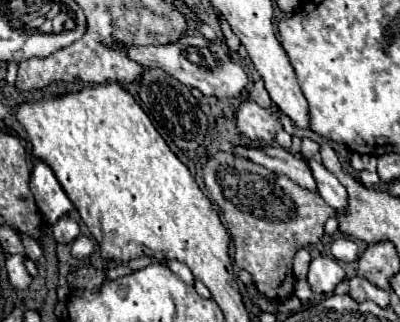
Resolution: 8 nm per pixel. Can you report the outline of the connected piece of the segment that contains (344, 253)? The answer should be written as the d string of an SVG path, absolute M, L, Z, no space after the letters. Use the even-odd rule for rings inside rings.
M335 239L331 243L331 253L339 261L357 261L359 245L353 239Z

